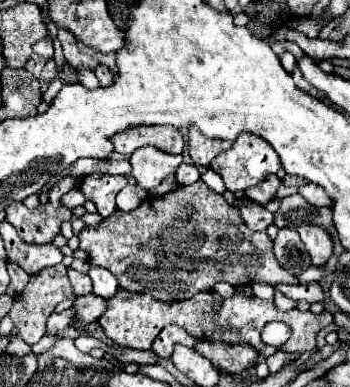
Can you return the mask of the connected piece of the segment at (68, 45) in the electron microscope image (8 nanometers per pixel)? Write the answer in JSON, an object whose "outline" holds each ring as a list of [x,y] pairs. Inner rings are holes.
{"outline":[[[60,30],[58,32],[58,40],[60,40],[60,44],[62,44],[62,50],[64,50],[64,58],[74,66],[74,68],[80,68],[80,66],[86,66],[86,68],[90,68],[90,70],[94,70],[94,66],[98,64],[92,56],[88,56],[88,54],[82,54],[80,50],[78,50],[78,44],[76,44],[76,40],[74,40],[74,36],[70,34],[70,32],[66,32],[66,30]]]}

